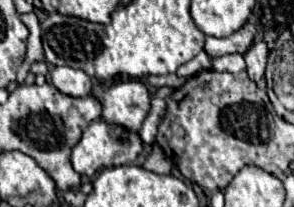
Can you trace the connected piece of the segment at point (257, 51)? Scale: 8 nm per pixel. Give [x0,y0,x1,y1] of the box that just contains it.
[243,40,269,82]

